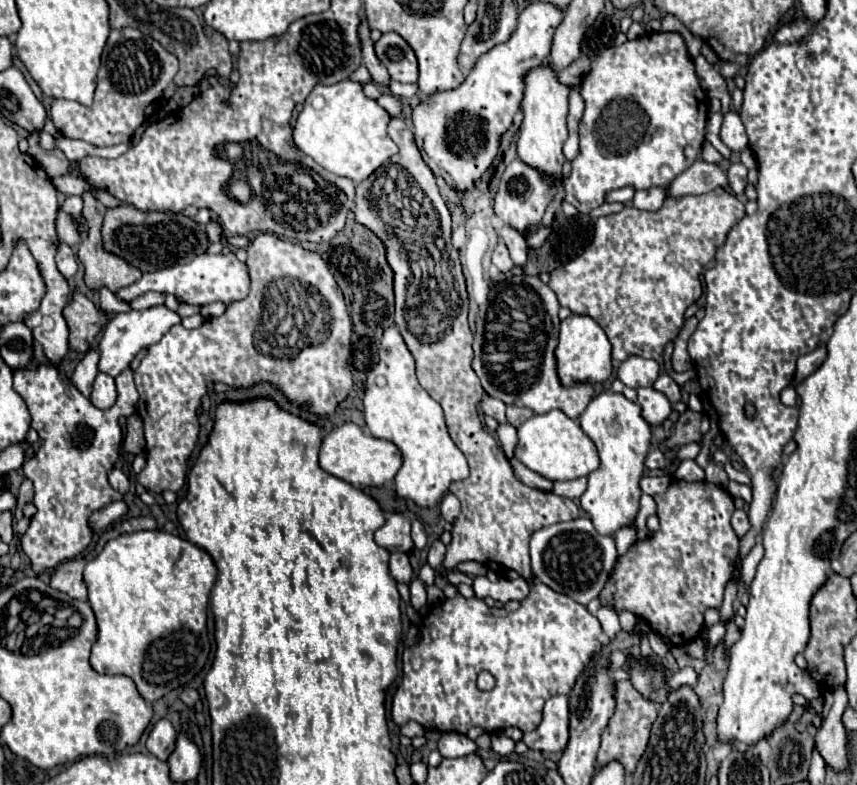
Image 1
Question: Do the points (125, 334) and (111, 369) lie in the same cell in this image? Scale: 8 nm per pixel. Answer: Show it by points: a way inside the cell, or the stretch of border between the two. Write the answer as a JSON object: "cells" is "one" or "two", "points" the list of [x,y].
{"cells":"one","points":[[113,371]]}

